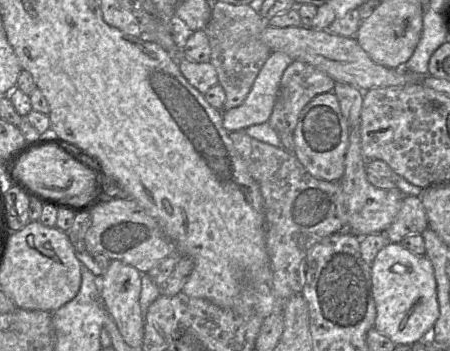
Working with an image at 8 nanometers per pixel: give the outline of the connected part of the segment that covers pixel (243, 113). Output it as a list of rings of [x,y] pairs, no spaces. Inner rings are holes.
[[[280,51],[270,54],[244,102],[238,107],[222,111],[223,127],[227,132],[244,130],[269,121],[278,98],[282,75],[293,61]]]

